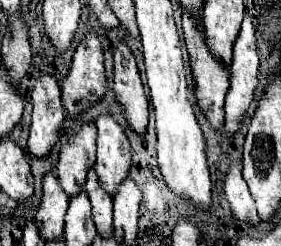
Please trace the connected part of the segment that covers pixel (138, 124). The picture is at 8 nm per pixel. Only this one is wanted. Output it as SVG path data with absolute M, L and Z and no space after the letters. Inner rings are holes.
M121 39L113 51L115 55L115 75L113 75L113 89L117 103L123 105L125 117L129 125L137 133L145 133L147 117L149 117L149 103L143 93L143 83L139 77L139 69L135 63L135 55L125 39Z

